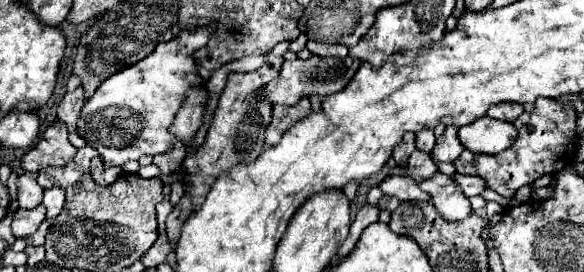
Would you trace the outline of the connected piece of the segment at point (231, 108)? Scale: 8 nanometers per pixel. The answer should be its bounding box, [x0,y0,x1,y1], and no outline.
[167,42,289,244]

